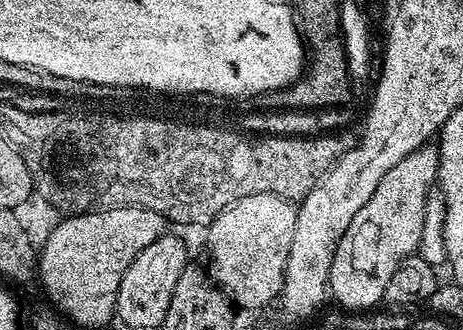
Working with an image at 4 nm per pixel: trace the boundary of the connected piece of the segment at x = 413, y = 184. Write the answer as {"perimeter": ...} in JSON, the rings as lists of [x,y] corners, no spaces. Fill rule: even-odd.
{"perimeter":[[[433,145],[413,151],[383,175],[370,201],[351,219],[332,255],[329,274],[330,296],[340,308],[362,312],[378,306],[395,269],[418,250],[429,206],[429,186],[434,186],[438,173],[438,157]]]}

